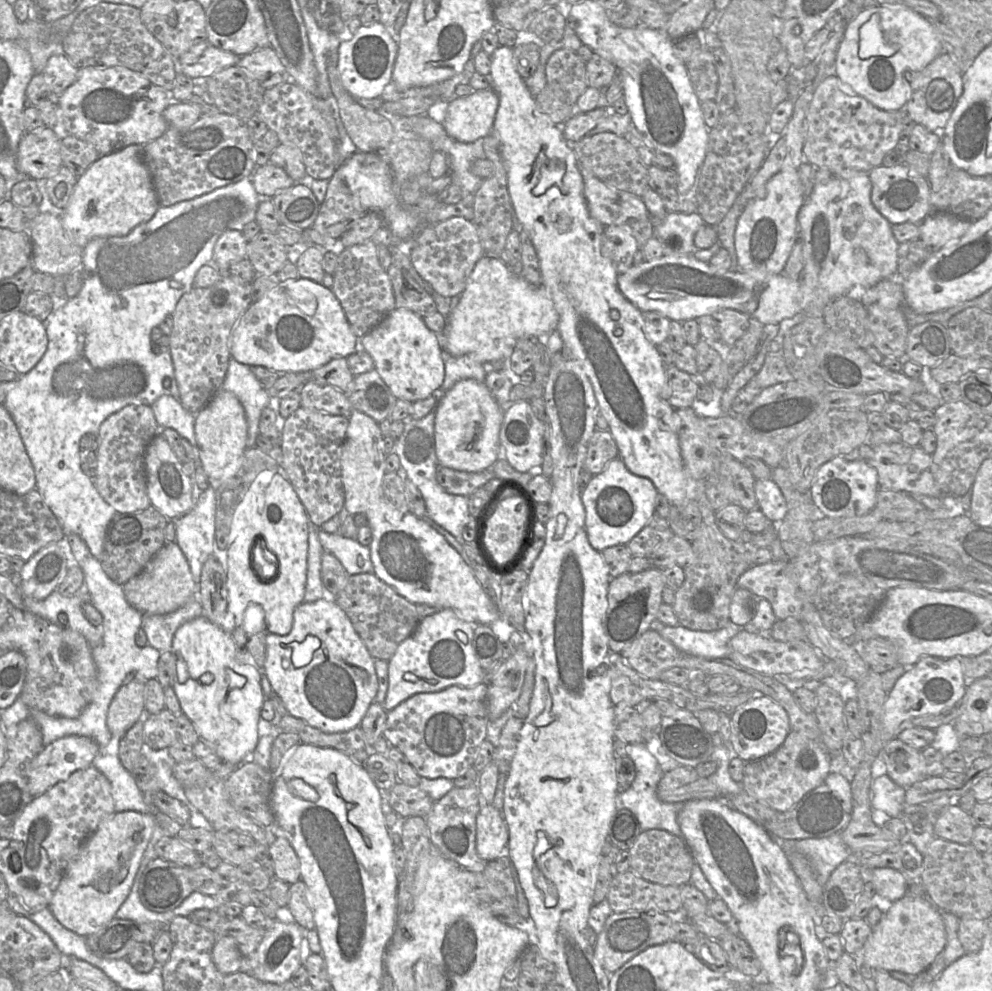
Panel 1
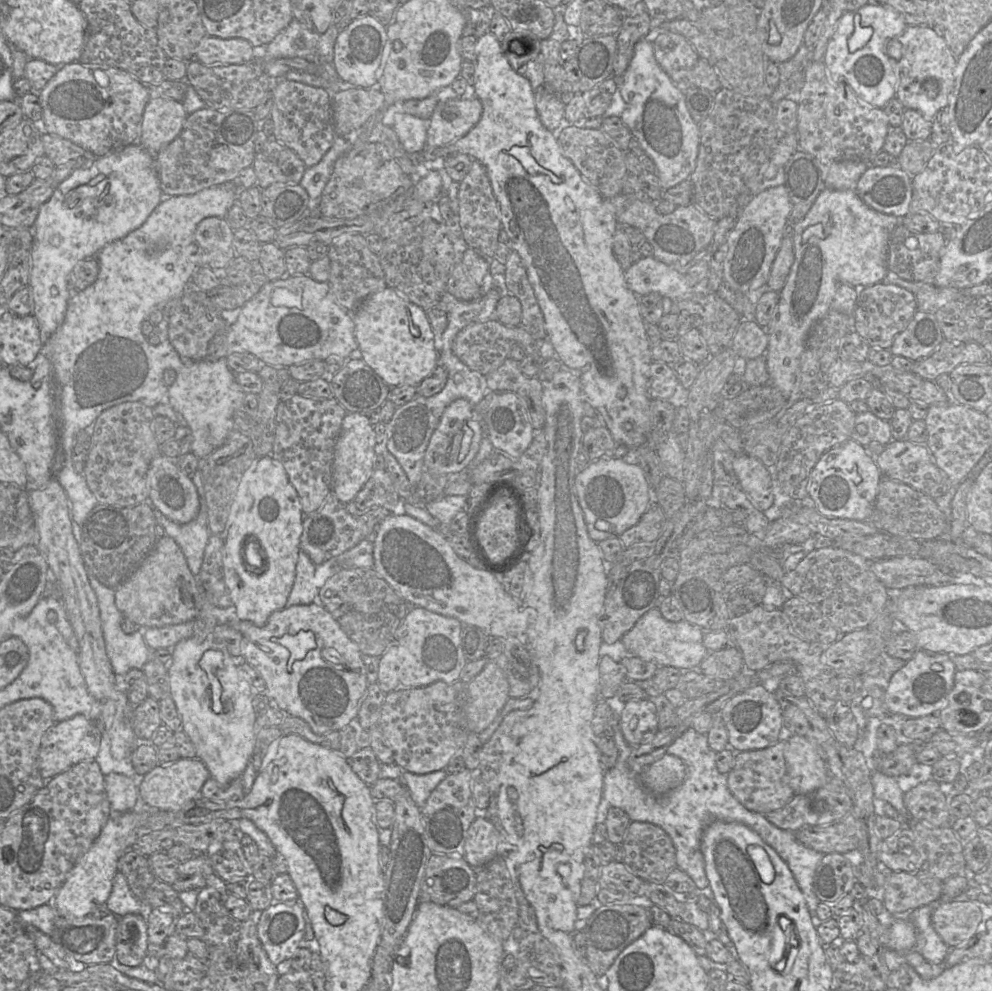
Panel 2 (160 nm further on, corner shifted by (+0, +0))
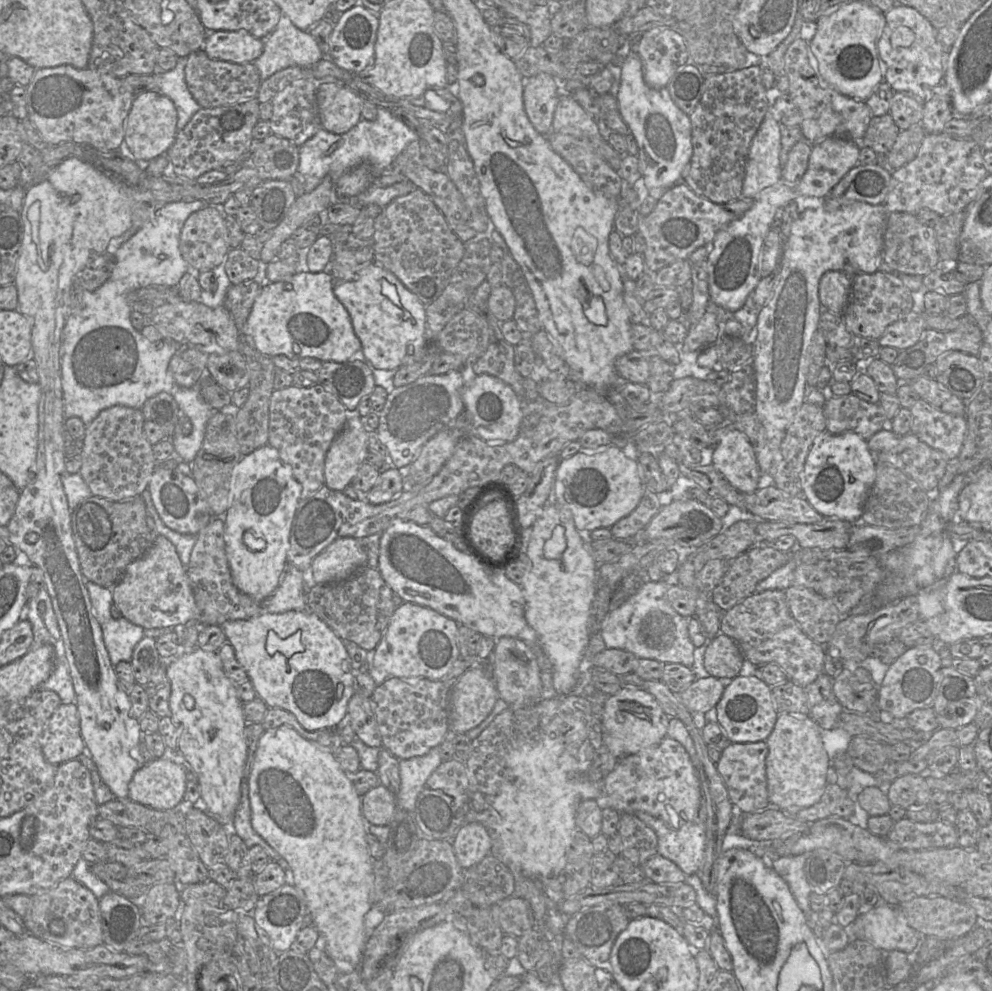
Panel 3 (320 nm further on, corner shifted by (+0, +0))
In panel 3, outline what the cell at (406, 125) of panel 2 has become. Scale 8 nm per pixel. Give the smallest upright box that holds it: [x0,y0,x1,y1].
[295,107,419,193]

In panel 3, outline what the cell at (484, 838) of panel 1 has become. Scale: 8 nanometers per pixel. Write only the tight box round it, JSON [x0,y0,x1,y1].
[452,823,492,870]

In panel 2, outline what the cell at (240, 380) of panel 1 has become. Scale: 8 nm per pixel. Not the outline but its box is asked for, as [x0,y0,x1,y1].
[166,359,246,461]

